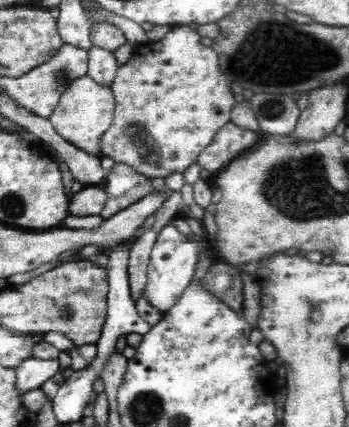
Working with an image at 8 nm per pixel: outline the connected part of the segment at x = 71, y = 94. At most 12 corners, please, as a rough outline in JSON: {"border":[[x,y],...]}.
{"border":[[89,75],[61,93],[50,122],[61,139],[100,157],[115,98]]}

